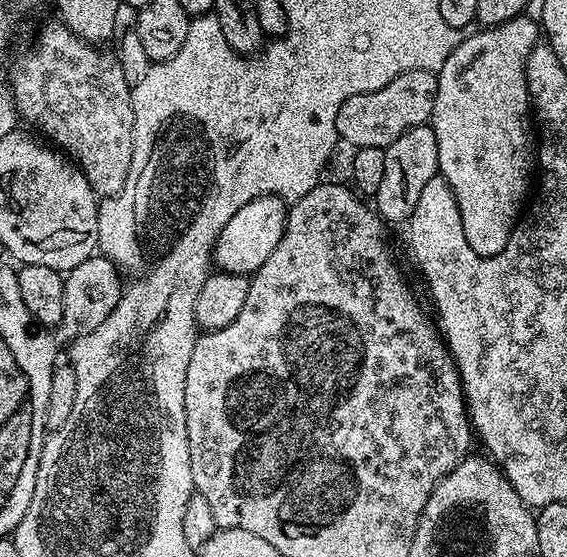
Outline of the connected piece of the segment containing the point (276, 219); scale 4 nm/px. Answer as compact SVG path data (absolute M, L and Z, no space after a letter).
M279 196L256 197L251 199L223 227L217 240L215 250L215 265L222 273L240 273L252 275L257 272L263 263L279 247L279 239L285 234L285 219L287 216L287 203Z

